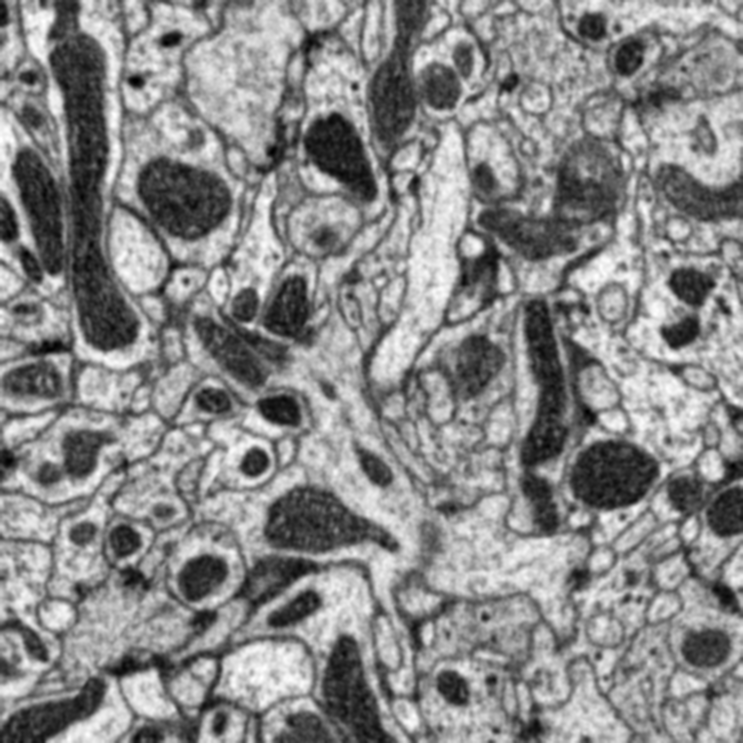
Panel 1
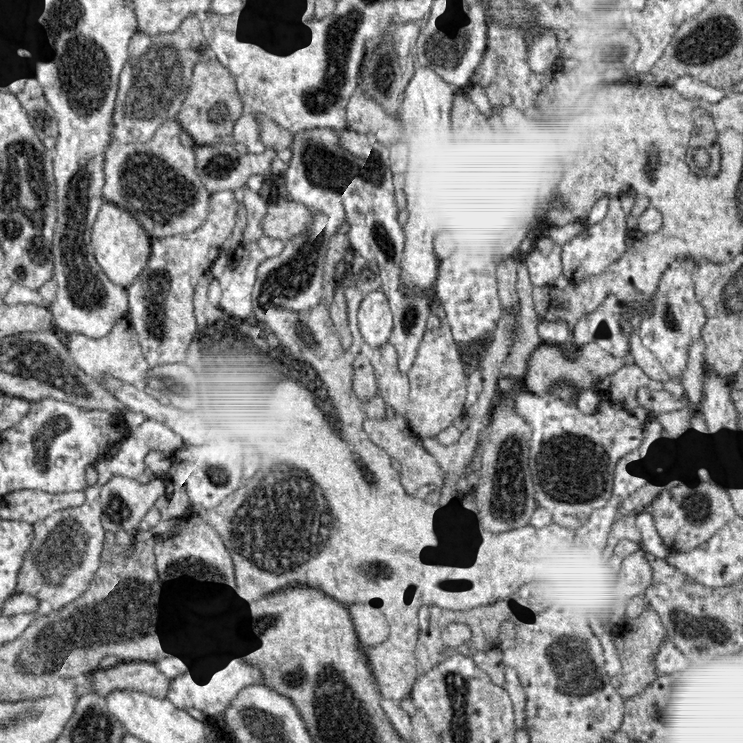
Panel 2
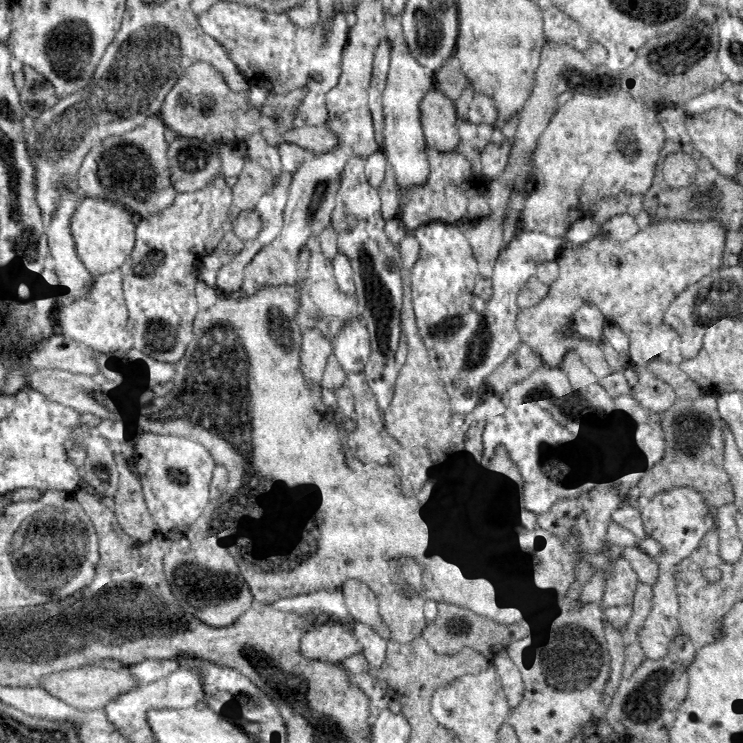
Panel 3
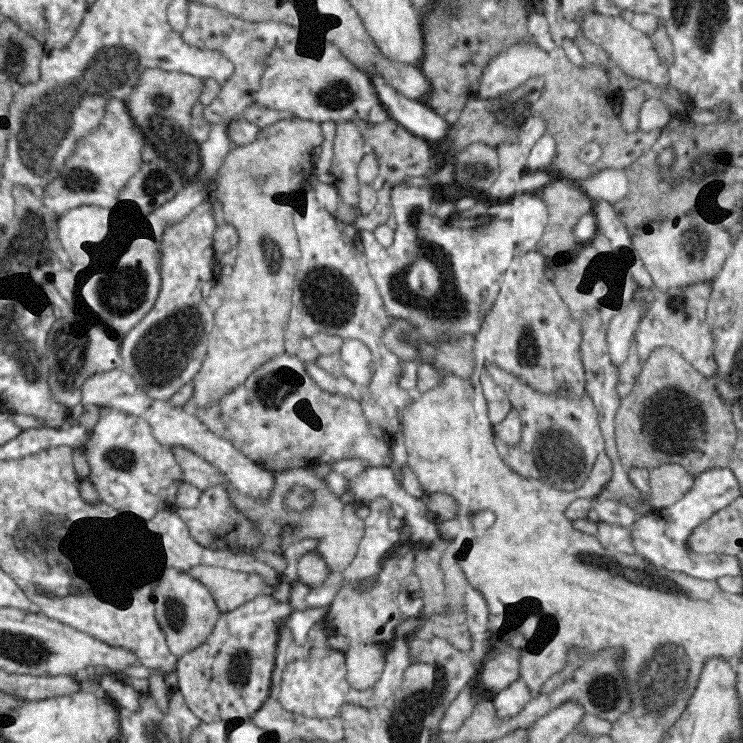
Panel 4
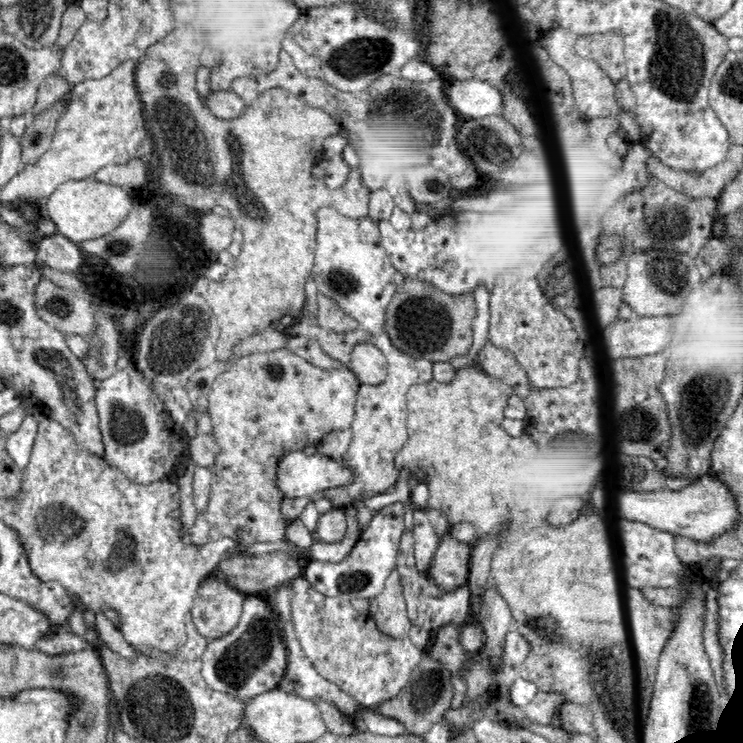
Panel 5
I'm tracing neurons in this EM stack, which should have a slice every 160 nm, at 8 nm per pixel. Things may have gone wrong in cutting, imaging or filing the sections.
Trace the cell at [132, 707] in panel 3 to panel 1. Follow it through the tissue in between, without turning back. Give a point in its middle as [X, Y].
[255, 676]

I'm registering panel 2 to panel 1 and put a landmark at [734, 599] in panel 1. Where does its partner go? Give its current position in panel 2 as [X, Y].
[727, 602]

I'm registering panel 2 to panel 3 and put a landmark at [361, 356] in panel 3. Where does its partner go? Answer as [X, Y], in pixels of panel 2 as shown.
[377, 341]

